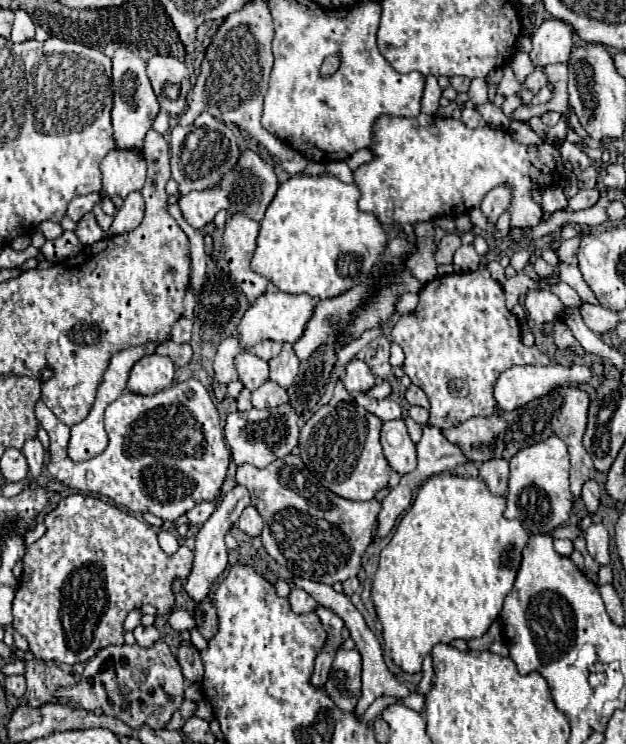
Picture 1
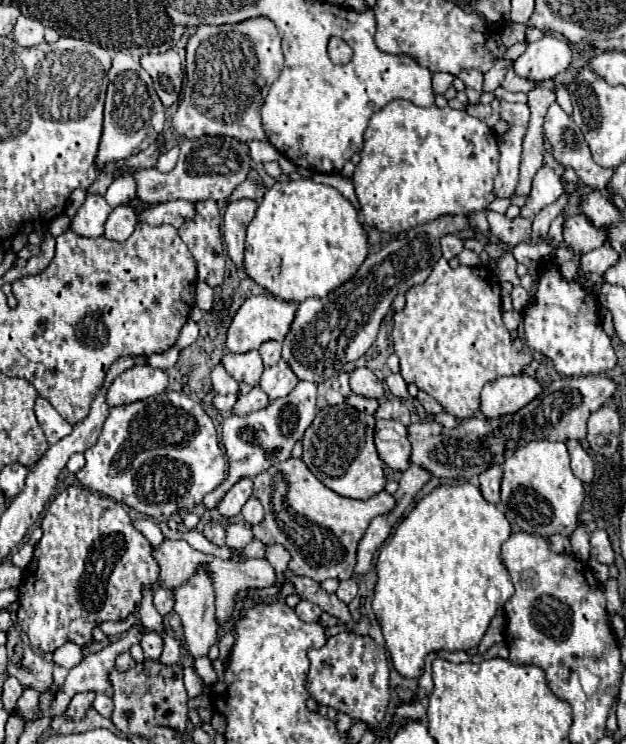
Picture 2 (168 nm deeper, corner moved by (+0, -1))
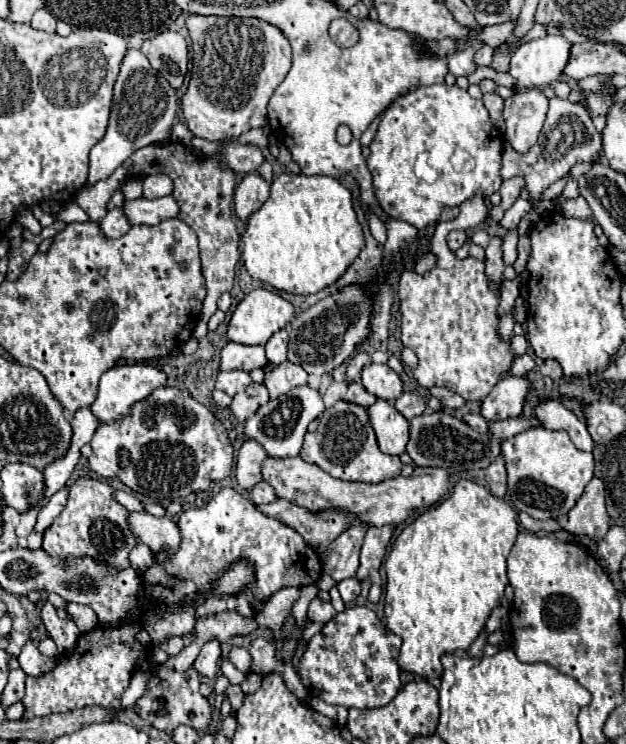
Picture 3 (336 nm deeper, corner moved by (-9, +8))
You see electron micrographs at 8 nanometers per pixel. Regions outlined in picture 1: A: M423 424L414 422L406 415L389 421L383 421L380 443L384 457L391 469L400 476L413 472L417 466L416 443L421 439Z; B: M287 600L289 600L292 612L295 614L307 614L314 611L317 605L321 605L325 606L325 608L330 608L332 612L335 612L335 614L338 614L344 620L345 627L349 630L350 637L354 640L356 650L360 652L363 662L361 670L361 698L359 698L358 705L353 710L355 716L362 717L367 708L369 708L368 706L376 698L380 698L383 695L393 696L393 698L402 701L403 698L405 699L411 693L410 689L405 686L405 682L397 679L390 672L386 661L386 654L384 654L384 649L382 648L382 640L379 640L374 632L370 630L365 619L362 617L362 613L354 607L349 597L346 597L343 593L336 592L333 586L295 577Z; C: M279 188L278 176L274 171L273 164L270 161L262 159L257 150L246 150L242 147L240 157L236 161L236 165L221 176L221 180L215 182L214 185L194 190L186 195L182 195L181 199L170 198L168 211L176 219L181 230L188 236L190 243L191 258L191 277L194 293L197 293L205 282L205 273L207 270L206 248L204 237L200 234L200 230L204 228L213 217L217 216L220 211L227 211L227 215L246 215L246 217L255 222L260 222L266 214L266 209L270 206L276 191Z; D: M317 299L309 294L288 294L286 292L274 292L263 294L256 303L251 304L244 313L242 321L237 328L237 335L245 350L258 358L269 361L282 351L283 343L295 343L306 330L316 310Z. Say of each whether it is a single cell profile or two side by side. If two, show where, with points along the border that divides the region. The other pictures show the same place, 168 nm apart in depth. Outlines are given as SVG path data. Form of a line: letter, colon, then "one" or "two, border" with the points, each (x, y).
A: two, border (403, 418), (407, 434), (415, 443)
B: two, border (292, 586), (303, 589), (317, 604)
C: two, border (177, 199), (182, 216), (199, 231)
D: two, border (282, 343), (265, 338), (258, 340), (249, 349)

